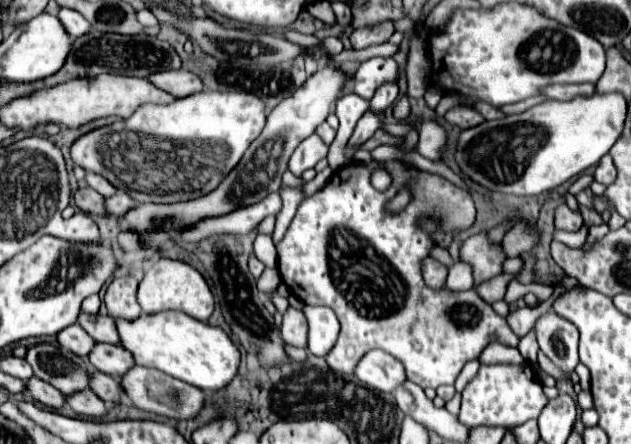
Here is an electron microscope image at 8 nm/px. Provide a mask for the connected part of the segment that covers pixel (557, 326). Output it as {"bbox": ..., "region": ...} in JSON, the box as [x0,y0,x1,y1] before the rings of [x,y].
{"bbox":[536,312,578,372],"region":[[[546,312],[536,322],[540,350],[564,372],[572,372],[578,364],[578,330],[554,312]]]}

